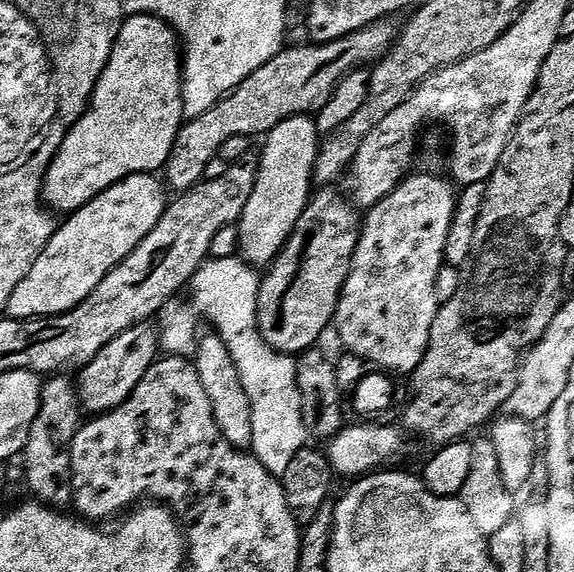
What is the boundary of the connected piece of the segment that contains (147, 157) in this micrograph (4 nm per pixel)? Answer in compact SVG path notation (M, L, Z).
M129 16L122 23L119 38L95 86L88 108L52 153L49 169L44 169L41 198L46 205L54 213L72 214L123 178L144 172L160 173L169 160L185 115L185 103L181 101L182 79L183 48L177 33L157 16Z

